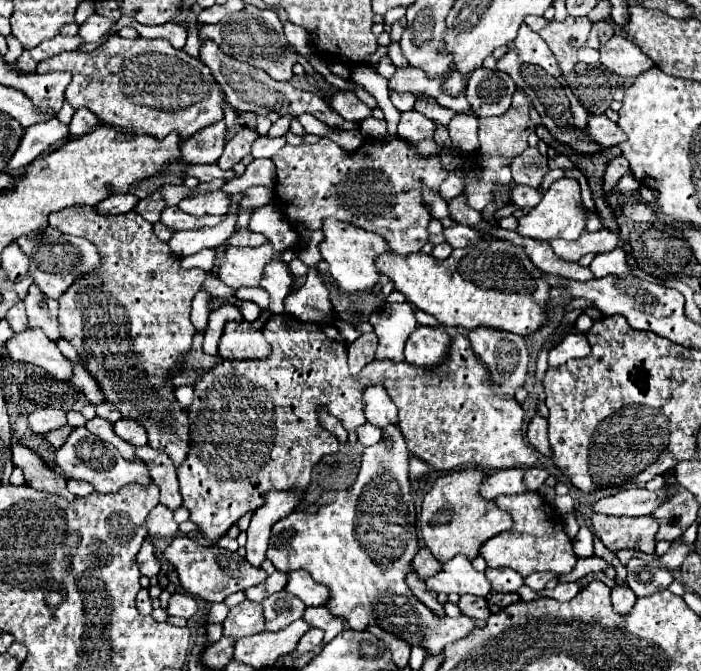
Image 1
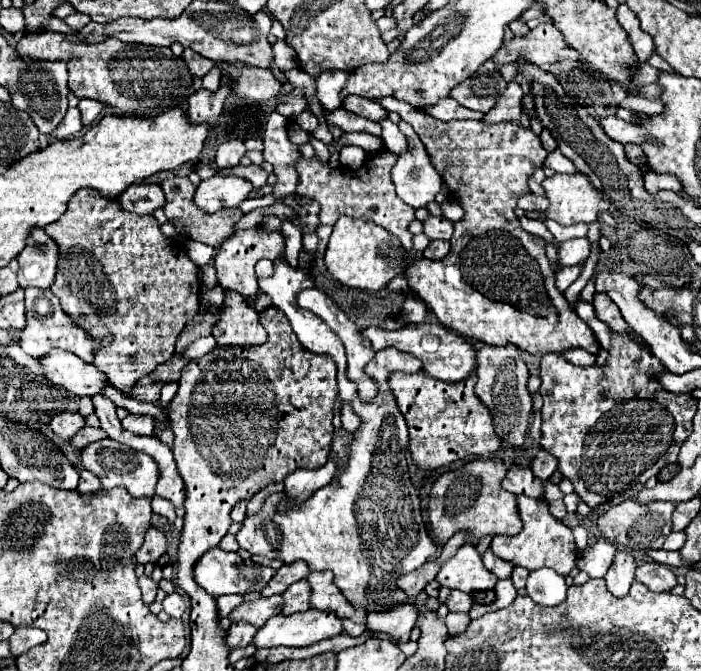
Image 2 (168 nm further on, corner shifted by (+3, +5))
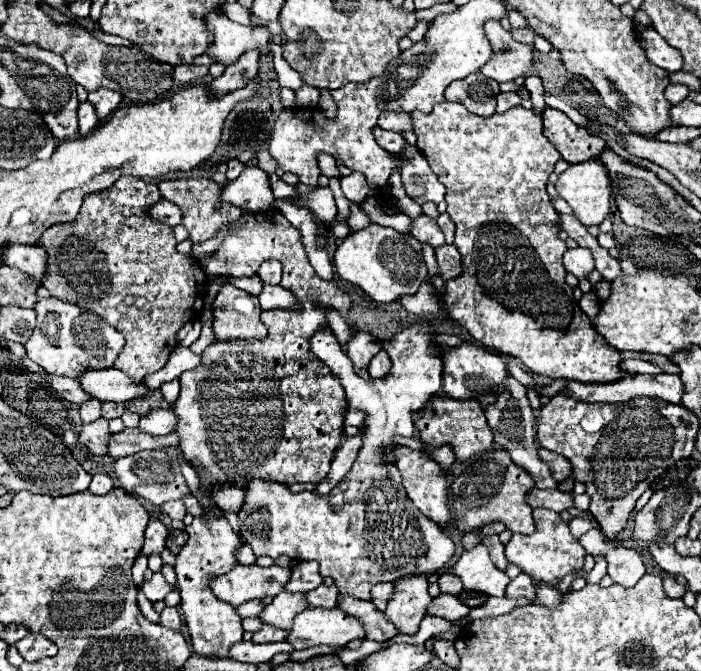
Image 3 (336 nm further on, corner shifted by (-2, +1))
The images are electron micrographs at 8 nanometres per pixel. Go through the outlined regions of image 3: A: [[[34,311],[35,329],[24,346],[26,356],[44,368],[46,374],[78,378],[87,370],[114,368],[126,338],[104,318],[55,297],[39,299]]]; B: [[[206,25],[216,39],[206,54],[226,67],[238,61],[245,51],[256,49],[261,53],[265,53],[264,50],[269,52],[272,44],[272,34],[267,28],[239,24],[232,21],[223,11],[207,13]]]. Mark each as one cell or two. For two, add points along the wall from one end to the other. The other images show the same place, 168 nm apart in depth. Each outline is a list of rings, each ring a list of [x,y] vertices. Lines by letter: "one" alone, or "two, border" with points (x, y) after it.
A: one
B: one

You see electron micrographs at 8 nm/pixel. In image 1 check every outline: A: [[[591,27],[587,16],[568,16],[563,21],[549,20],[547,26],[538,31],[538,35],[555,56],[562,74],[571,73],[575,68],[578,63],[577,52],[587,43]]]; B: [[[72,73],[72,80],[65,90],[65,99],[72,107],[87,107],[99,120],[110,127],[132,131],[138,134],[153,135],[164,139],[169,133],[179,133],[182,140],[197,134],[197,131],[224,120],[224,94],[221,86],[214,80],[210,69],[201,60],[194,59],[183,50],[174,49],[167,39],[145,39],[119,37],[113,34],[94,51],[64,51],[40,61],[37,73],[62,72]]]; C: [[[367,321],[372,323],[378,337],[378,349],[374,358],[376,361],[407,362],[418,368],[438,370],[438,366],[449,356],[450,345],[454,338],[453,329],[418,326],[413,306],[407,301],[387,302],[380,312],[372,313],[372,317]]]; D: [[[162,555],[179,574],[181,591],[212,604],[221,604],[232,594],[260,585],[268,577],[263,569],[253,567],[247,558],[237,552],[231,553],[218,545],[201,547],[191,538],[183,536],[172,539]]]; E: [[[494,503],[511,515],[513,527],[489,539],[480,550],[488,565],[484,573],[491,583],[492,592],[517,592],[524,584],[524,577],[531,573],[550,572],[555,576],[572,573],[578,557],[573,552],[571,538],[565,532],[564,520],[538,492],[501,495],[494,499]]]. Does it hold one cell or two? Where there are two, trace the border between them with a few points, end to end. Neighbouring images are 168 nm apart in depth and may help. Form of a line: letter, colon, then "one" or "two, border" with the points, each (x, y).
A: one
B: one
C: two, border (417, 325), (404, 344), (403, 354), (406, 361)
D: one
E: two, border (488, 566), (509, 566), (523, 577)

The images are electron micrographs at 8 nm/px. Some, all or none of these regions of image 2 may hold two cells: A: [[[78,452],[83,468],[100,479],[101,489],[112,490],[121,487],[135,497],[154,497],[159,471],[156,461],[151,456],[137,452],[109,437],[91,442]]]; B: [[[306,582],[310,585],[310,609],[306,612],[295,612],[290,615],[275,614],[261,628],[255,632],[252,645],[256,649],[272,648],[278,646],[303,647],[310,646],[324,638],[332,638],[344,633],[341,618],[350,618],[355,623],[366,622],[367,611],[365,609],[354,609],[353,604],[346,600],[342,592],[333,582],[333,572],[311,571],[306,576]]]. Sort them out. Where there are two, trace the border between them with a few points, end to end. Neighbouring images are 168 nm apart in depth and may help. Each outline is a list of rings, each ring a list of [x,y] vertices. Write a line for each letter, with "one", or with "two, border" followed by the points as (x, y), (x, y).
A: one
B: two, border (310, 609), (333, 611), (340, 618)

